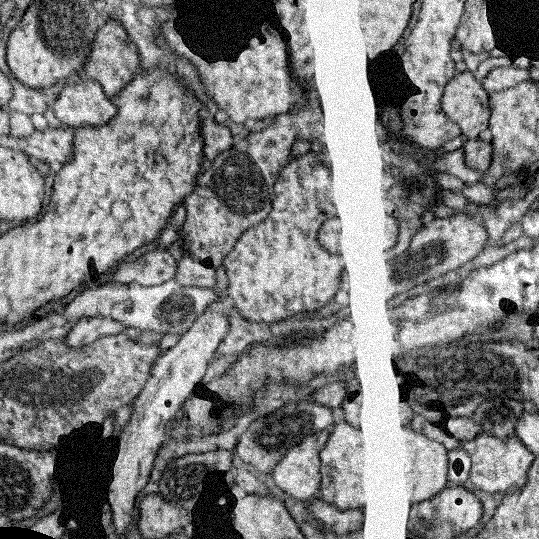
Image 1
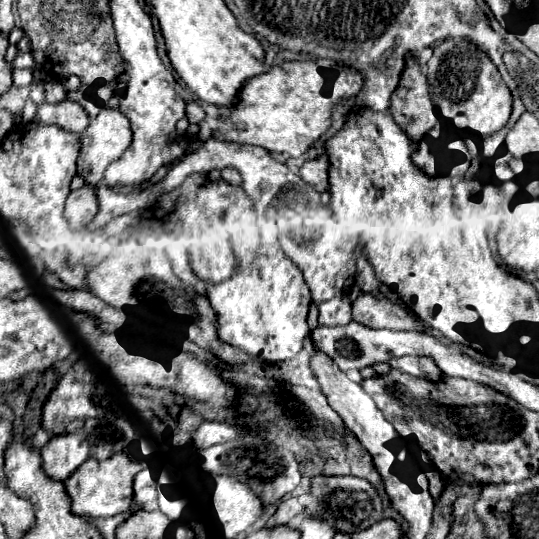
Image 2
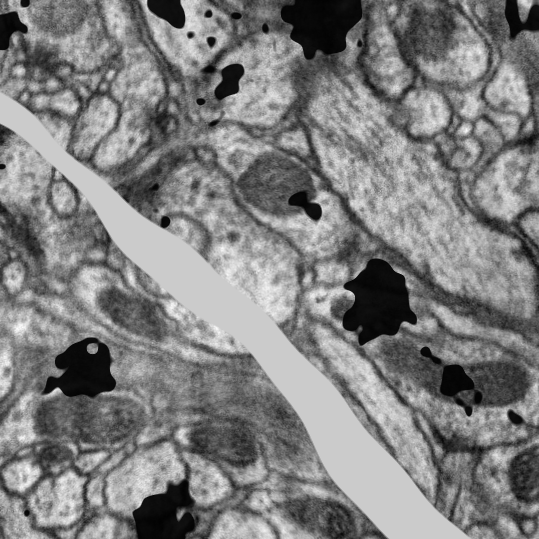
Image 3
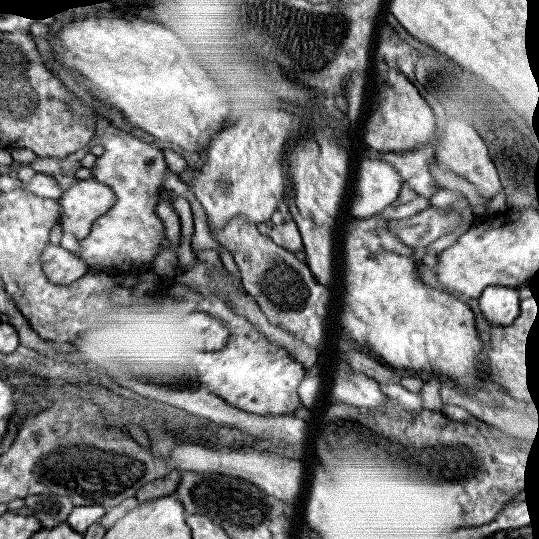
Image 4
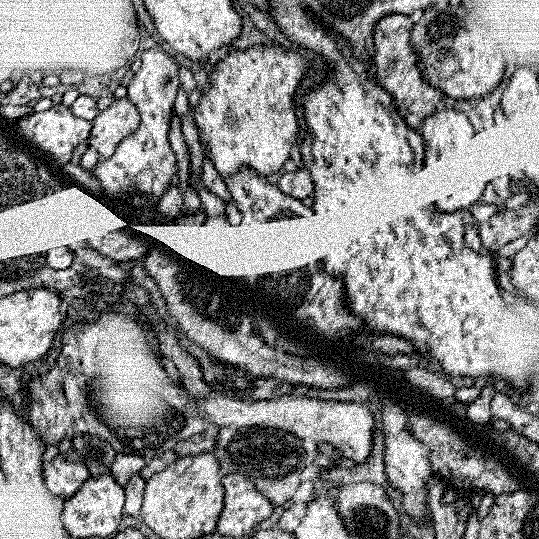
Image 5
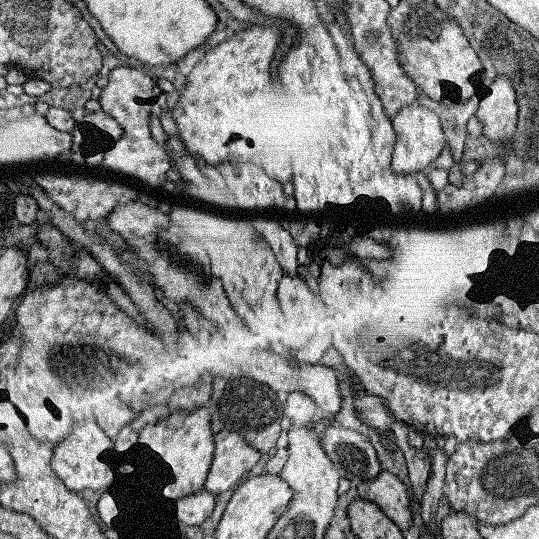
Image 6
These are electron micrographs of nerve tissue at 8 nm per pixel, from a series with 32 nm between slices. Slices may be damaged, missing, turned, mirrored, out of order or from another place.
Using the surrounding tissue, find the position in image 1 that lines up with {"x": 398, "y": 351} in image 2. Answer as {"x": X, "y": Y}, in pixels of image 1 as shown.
{"x": 119, "y": 310}

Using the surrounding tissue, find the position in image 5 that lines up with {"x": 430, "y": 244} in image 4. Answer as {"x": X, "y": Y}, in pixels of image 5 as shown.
{"x": 504, "y": 246}

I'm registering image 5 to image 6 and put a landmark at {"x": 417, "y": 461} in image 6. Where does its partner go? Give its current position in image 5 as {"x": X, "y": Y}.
{"x": 448, "y": 521}

